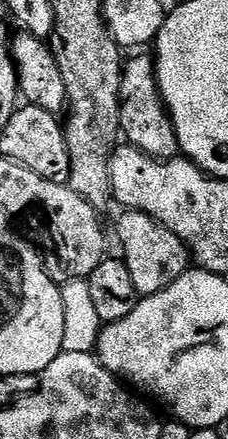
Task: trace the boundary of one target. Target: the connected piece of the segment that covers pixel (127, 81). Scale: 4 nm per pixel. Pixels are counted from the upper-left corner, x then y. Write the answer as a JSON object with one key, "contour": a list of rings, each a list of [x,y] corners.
{"contour":[[[135,53],[126,60],[121,81],[121,113],[119,114],[119,130],[122,138],[130,146],[136,147],[154,159],[170,161],[180,158],[181,152],[175,126],[163,95],[159,91],[159,77],[155,73],[155,60],[150,54]]]}

